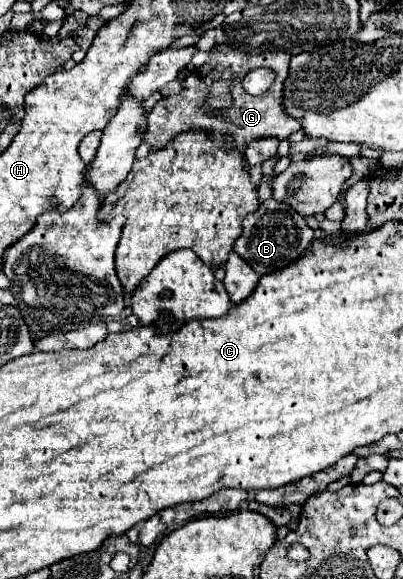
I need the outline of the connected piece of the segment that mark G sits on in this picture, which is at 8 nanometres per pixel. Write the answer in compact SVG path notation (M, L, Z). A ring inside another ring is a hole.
M216 46L216 54L198 70L190 72L190 76L184 80L184 88L176 96L168 96L156 102L148 116L148 130L144 138L154 146L154 150L162 148L168 140L172 140L176 134L188 130L188 128L204 128L214 136L228 134L228 146L234 146L242 150L250 140L256 138L266 138L266 136L276 136L276 138L288 138L290 134L300 130L300 122L296 118L288 118L284 114L284 106L280 106L280 98L284 98L284 80L288 78L288 66L290 66L290 54L288 52L264 52L258 56L238 52L230 46ZM254 68L272 68L278 76L272 84L272 88L262 94L262 96L250 96L244 86L242 78L246 72ZM228 80L230 82L230 96L232 96L232 106L226 110L210 110L206 108L206 96L210 92L210 86L214 82Z

